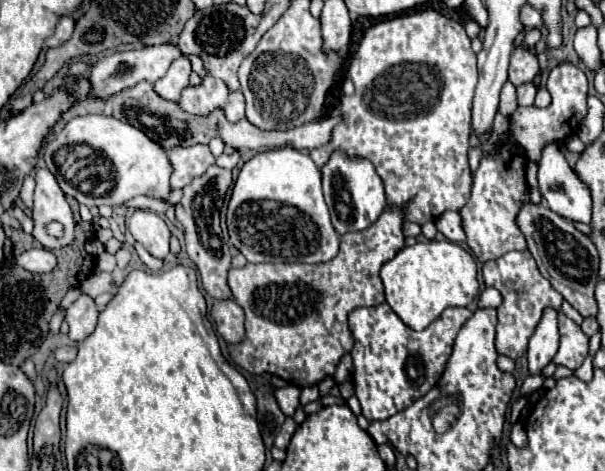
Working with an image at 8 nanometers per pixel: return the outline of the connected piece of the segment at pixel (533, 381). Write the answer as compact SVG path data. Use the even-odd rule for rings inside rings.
M542 375L528 376L523 382L519 397L532 394L535 390L542 387L546 377Z

